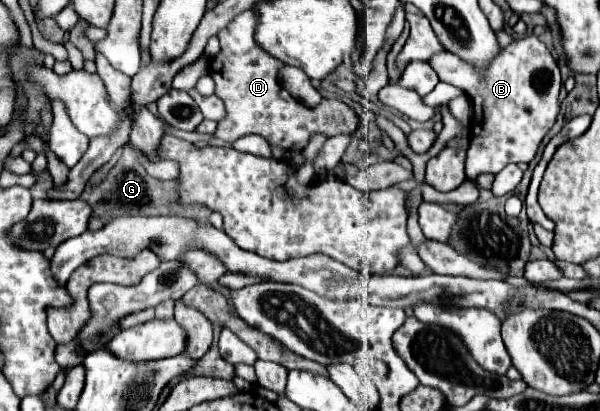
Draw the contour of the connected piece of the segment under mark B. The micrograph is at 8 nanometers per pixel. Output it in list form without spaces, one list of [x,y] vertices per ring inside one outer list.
[[[535,35],[523,37],[523,39],[513,39],[507,47],[499,49],[499,55],[487,63],[487,67],[481,71],[473,67],[471,63],[463,63],[463,59],[457,59],[457,55],[451,55],[449,51],[437,53],[431,61],[431,67],[437,71],[439,79],[445,83],[451,83],[459,89],[463,89],[471,99],[473,99],[473,109],[475,109],[475,121],[471,121],[471,147],[467,151],[467,161],[465,161],[465,174],[470,179],[475,179],[482,173],[496,175],[506,165],[510,163],[529,163],[535,157],[535,151],[541,143],[541,139],[547,135],[547,131],[553,127],[557,113],[559,113],[559,89],[561,89],[561,73],[557,59],[551,55],[549,47],[539,41]]]

